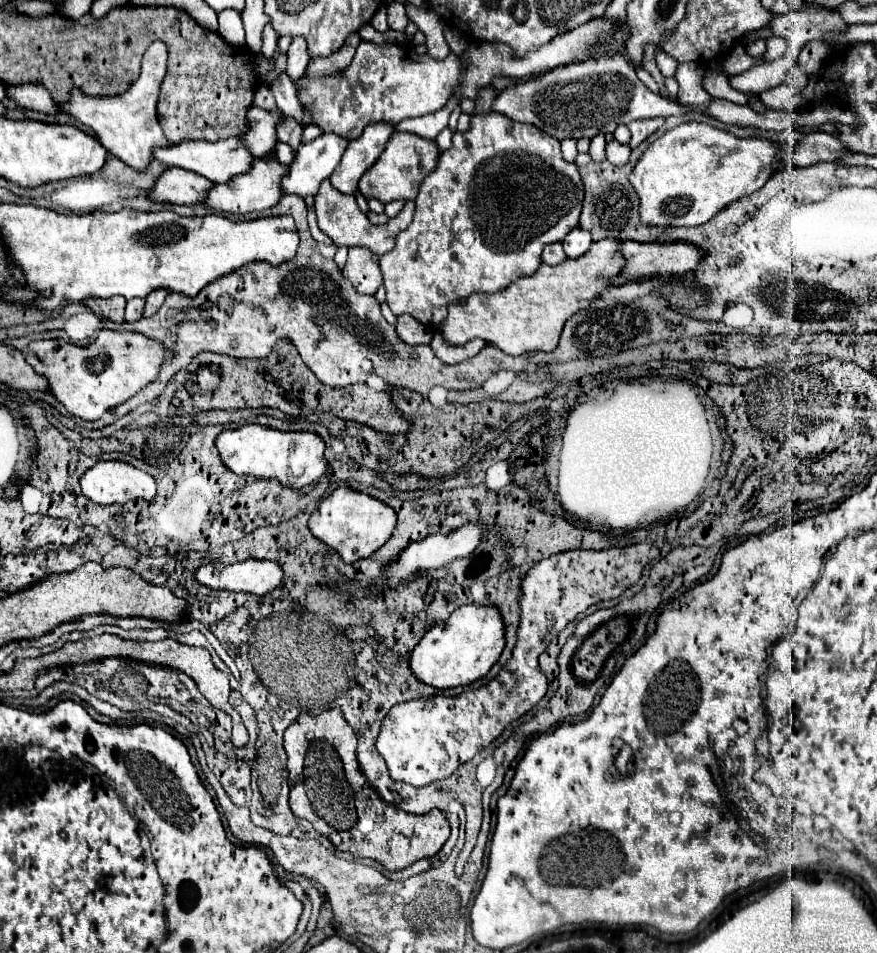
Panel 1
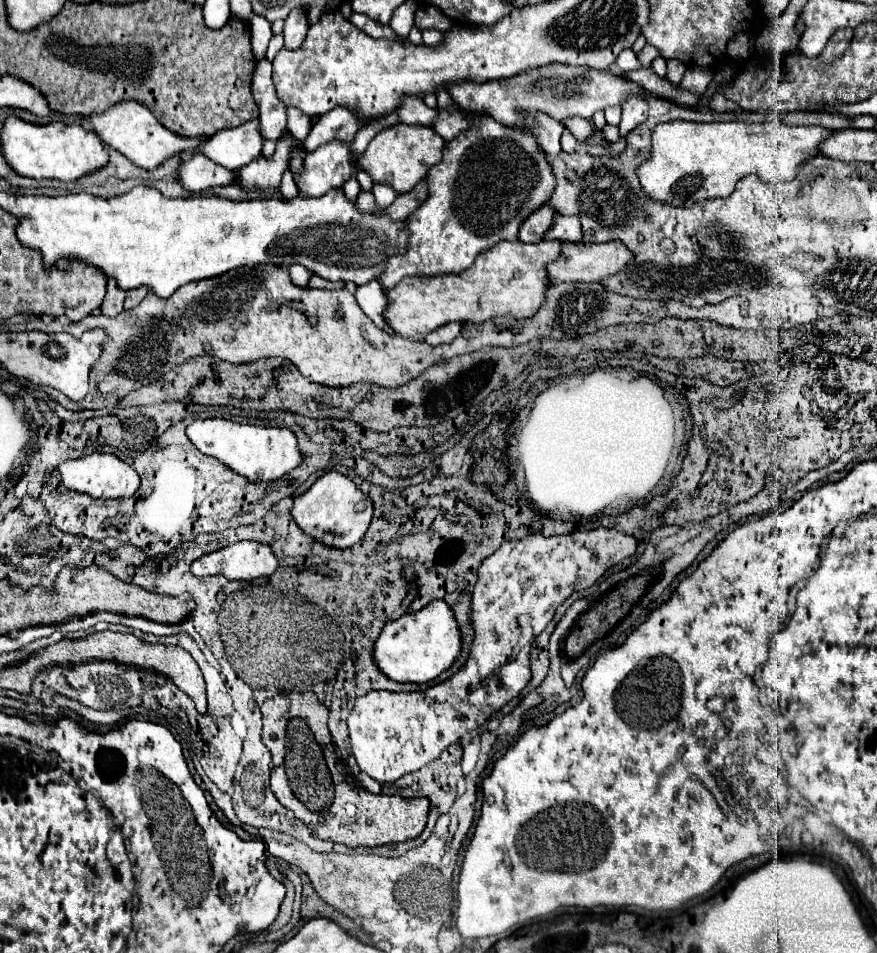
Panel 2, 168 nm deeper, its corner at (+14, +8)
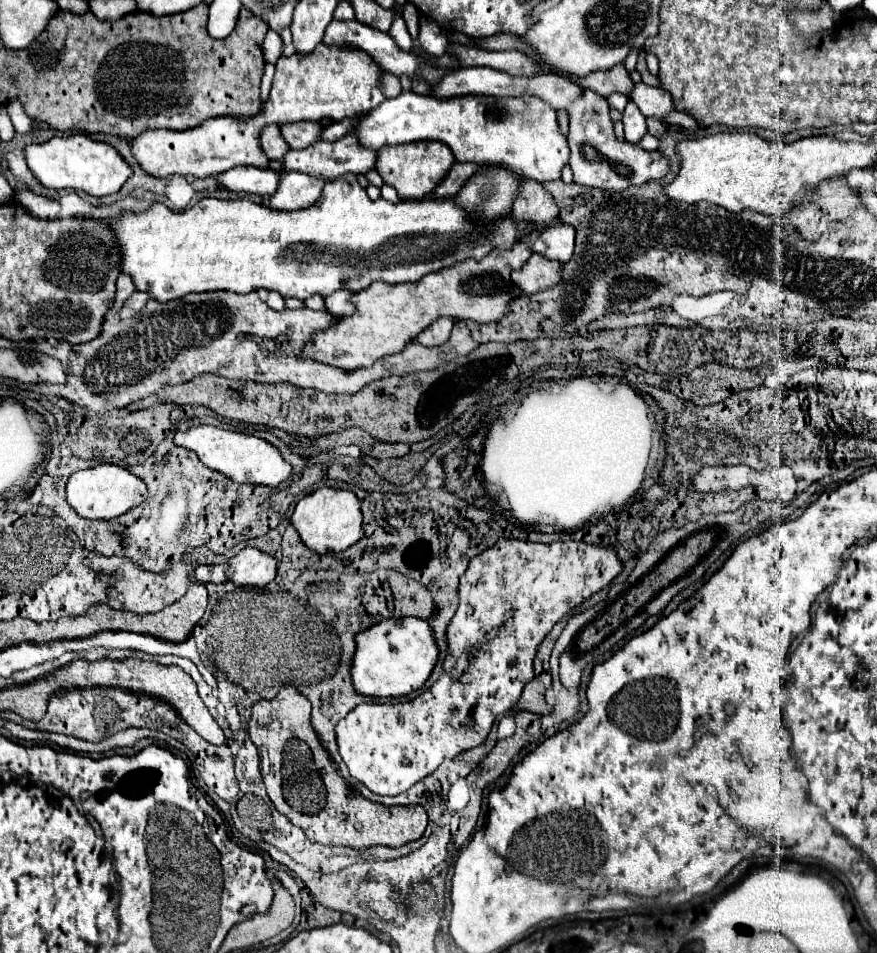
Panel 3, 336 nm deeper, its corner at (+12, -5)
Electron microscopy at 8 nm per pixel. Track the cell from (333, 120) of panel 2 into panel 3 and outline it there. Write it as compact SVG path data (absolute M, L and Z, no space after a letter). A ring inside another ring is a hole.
M402 92L398 98L384 100L378 108L370 110L348 134L358 138L364 148L380 150L382 146L406 144L419 140L438 140L450 146L458 162L474 164L502 164L510 170L518 170L524 178L534 178L540 182L558 180L562 168L568 164L568 144L558 130L556 112L552 106L538 98L494 98L480 94L466 94L454 98L426 98L414 92Z

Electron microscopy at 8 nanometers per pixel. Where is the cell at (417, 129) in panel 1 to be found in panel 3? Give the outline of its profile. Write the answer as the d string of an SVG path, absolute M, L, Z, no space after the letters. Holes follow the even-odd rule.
M344 174L342 178L338 178L338 182L326 182L324 190L322 190L322 196L320 200L310 206L310 208L304 208L304 210L294 210L294 212L278 212L274 208L268 208L268 206L260 206L260 204L254 204L250 200L216 200L216 198L202 198L196 206L192 206L190 210L186 212L172 212L170 208L166 208L162 202L152 202L148 210L142 210L142 212L122 212L118 218L110 218L106 220L108 224L108 230L112 232L112 238L114 242L118 244L120 248L120 272L122 274L128 274L132 276L132 282L136 286L136 290L140 292L146 292L150 294L154 300L158 302L170 302L170 300L176 300L176 298L182 298L186 294L192 294L192 292L214 292L214 290L230 290L230 292L238 292L238 294L246 294L246 292L252 292L252 290L258 290L258 288L268 288L268 290L278 290L284 298L300 298L300 300L306 300L310 298L312 294L322 294L322 296L328 296L336 290L350 290L350 292L360 292L364 290L366 286L370 286L372 282L376 280L382 280L382 282L390 282L390 284L396 284L396 282L416 282L420 280L422 276L430 274L430 272L436 272L440 268L446 268L446 266L452 266L456 262L462 262L466 258L482 258L484 254L488 254L490 250L494 248L510 248L514 242L522 240L522 224L514 224L512 218L504 218L504 220L498 220L496 226L492 228L484 228L484 236L480 240L480 230L472 224L472 222L466 222L464 218L464 212L454 204L452 198L446 198L446 200L434 200L434 198L424 198L424 200L406 200L406 202L398 202L398 204L390 204L386 202L384 198L378 198L378 200L370 200L366 190L360 188L358 180L354 174Z

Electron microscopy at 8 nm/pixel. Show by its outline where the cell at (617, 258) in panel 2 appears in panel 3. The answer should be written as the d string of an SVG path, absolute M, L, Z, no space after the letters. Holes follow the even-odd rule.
M534 254L522 270L512 274L512 280L524 294L534 294L562 282L562 264Z

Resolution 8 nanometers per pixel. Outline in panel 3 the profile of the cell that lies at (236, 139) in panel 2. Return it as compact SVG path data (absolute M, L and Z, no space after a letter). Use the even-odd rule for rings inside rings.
M270 124L270 126L264 126L262 132L260 132L260 146L264 150L264 154L270 158L270 160L282 160L284 152L288 152L288 144L282 140L280 136L280 130L276 124Z

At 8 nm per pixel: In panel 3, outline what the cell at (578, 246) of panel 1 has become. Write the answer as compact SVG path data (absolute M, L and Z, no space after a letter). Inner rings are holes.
M556 222L552 228L546 228L536 242L532 244L532 250L542 254L544 258L558 260L558 262L568 262L574 254L574 226Z

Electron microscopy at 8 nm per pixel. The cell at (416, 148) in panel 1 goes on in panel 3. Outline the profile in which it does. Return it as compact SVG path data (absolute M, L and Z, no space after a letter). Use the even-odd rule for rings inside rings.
M420 140L420 142L410 142L410 144L384 146L382 150L378 150L374 168L382 176L384 184L396 188L400 200L404 200L404 198L426 198L448 174L452 164L454 164L454 154L446 144Z

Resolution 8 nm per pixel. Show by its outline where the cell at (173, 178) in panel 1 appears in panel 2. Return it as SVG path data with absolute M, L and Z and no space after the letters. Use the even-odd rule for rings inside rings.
M194 153L188 161L182 163L178 171L180 183L192 193L202 193L204 189L218 185L232 185L236 181L236 175L238 171L226 169L202 153Z

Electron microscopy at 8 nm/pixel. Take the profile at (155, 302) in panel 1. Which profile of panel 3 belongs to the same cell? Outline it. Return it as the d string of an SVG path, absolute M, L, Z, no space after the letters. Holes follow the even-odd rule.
M134 292L134 294L124 302L124 306L122 306L122 310L120 310L120 318L122 318L122 320L132 318L134 314L138 314L138 312L146 306L146 302L148 302L148 294Z

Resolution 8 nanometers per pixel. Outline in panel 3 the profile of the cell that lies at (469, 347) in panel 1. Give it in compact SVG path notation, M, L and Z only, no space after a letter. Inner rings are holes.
M438 318L438 322L434 322L430 328L426 328L420 336L418 342L422 346L434 348L434 346L442 346L444 342L448 342L450 338L450 330L452 330L454 322L450 318Z

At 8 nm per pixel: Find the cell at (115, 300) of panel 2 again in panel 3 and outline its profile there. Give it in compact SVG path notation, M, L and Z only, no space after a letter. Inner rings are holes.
M120 274L120 276L118 276L118 284L116 284L116 300L114 300L114 306L108 310L108 314L118 314L120 308L122 308L122 304L128 300L128 296L130 296L132 292L136 292L136 288L134 288L130 276Z

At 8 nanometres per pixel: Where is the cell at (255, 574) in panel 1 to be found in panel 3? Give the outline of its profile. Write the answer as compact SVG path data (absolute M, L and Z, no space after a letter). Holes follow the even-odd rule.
M244 548L226 564L218 566L198 566L194 576L198 582L234 582L248 586L266 586L276 578L278 562L256 548Z

